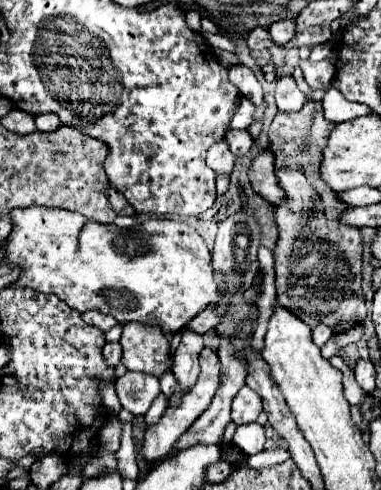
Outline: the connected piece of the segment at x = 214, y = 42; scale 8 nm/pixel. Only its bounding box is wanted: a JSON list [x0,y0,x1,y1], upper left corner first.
[203,33,235,53]

